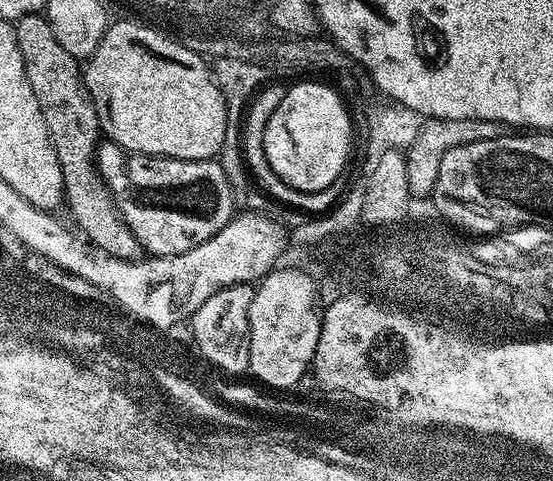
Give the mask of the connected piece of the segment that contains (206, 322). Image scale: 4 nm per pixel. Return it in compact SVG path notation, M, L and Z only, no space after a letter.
M236 283L230 287L222 287L215 297L207 297L203 305L194 313L191 320L193 339L201 350L200 358L214 363L221 371L230 371L233 375L241 375L249 368L249 321L248 315L254 295L254 284Z

